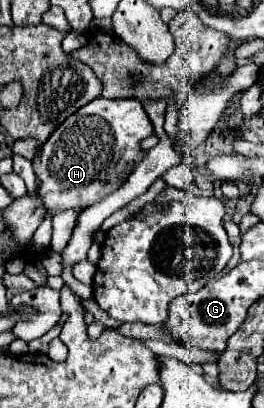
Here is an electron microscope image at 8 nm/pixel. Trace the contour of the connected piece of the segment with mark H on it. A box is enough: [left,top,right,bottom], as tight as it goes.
[33,98,153,214]

